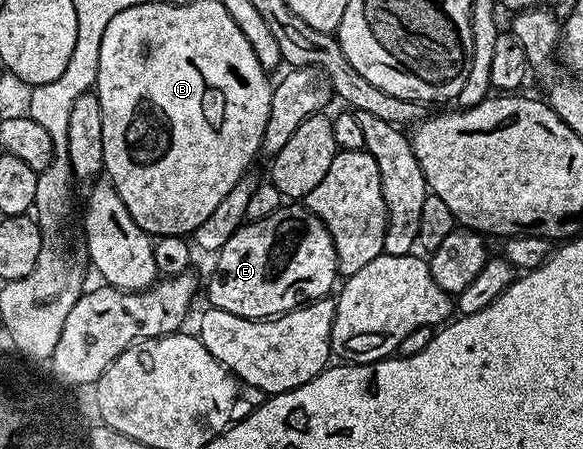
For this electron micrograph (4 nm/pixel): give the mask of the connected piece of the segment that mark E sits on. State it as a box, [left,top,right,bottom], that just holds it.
[205,205,339,319]

